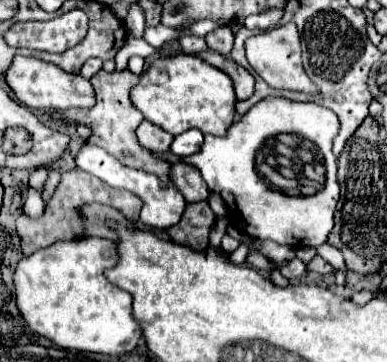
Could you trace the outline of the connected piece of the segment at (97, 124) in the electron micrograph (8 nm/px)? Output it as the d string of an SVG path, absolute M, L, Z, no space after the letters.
M130 69L124 71L98 71L90 83L96 91L96 105L90 109L68 109L58 113L58 123L62 125L86 125L90 127L92 135L84 141L86 145L98 145L106 149L112 157L116 157L122 165L138 165L146 155L152 155L144 151L136 139L136 127L142 123L142 113L132 107L130 103L130 89L138 83L138 75L134 75Z

